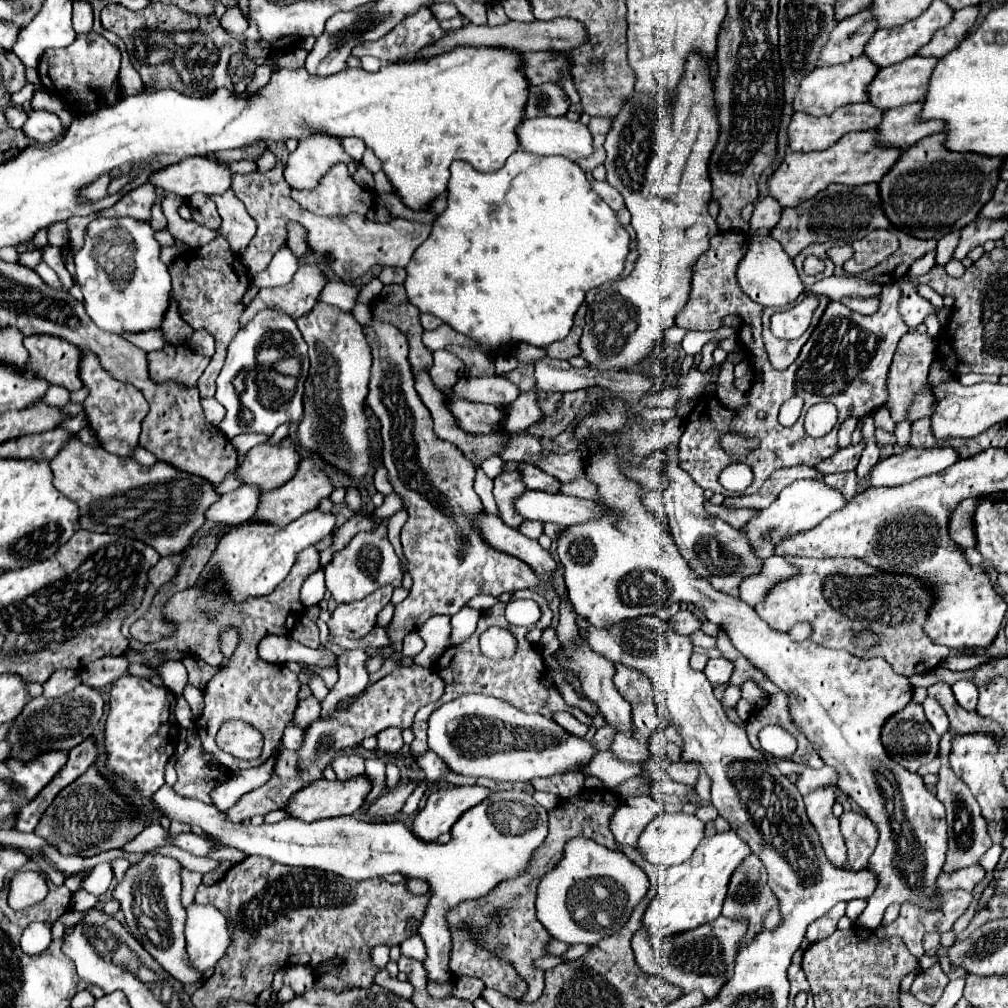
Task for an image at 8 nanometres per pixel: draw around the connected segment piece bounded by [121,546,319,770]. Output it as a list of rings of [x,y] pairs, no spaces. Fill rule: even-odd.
[[[311,546],[301,550],[301,554],[297,554],[297,562],[293,564],[293,570],[289,572],[289,578],[285,578],[285,582],[281,582],[281,586],[277,590],[273,590],[269,596],[261,596],[261,598],[249,598],[243,604],[235,604],[235,606],[201,606],[207,604],[207,592],[199,590],[199,588],[187,588],[185,592],[177,592],[173,598],[167,600],[167,604],[163,606],[163,616],[165,620],[173,622],[175,632],[171,638],[165,638],[157,644],[139,644],[131,638],[129,634],[129,626],[141,618],[141,612],[147,612],[147,608],[151,606],[151,596],[155,596],[157,588],[163,586],[165,582],[169,582],[175,574],[177,574],[177,566],[181,562],[181,554],[175,556],[165,556],[157,562],[157,566],[153,566],[153,570],[149,570],[149,586],[145,586],[145,598],[139,606],[139,610],[135,610],[133,616],[125,618],[125,626],[121,628],[121,632],[131,640],[131,648],[135,650],[155,650],[155,652],[171,652],[171,650],[179,650],[179,652],[193,652],[195,656],[199,656],[201,660],[209,662],[211,666],[219,666],[221,664],[221,646],[219,646],[219,636],[223,630],[235,628],[239,632],[239,644],[235,648],[235,654],[229,662],[227,668],[219,670],[211,682],[205,688],[205,708],[203,714],[197,718],[195,728],[197,734],[201,738],[203,750],[215,754],[221,764],[229,764],[229,770],[235,768],[253,768],[263,764],[273,750],[279,746],[279,740],[283,736],[285,726],[293,720],[293,712],[299,704],[299,688],[301,684],[297,682],[297,674],[291,670],[283,670],[283,666],[277,664],[269,664],[265,660],[259,660],[257,654],[257,644],[261,638],[269,636],[269,634],[285,634],[295,626],[295,606],[299,604],[299,588],[303,584],[303,580],[319,570],[319,552]],[[227,720],[243,720],[253,724],[261,734],[263,734],[264,746],[261,756],[253,760],[253,764],[243,762],[233,758],[231,754],[225,754],[223,750],[217,748],[215,744],[215,734],[219,730],[219,726]]]

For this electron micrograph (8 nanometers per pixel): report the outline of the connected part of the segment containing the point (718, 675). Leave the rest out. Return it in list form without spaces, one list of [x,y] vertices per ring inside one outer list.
[[[709,658],[709,662],[707,662],[707,666],[705,666],[703,672],[707,674],[709,682],[713,682],[713,684],[725,684],[731,678],[733,664],[729,660],[725,660],[725,658]]]

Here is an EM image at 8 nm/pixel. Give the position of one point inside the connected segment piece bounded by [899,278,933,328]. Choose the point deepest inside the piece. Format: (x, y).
(913, 308)

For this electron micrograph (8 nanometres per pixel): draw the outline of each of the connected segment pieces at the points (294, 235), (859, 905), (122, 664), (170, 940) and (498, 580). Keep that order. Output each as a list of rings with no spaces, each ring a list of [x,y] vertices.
[[[289,224],[287,246],[293,250],[293,254],[297,256],[297,260],[303,260],[305,256],[309,256],[307,242],[305,242],[305,230],[299,224]]]
[[[851,900],[851,902],[847,904],[847,918],[849,918],[853,924],[857,924],[857,918],[863,914],[865,902],[867,902],[867,900]]]
[[[121,656],[121,658],[101,658],[101,660],[85,666],[83,684],[99,690],[99,688],[115,682],[123,674],[127,674],[127,668],[129,668],[129,662],[127,662],[125,656]]]
[[[147,854],[143,862],[131,866],[113,890],[113,898],[121,902],[121,910],[125,914],[125,922],[135,940],[179,982],[197,984],[205,980],[205,974],[197,974],[193,964],[189,962],[189,954],[185,950],[185,908],[181,906],[181,864],[173,858],[161,854]]]
[[[371,320],[363,334],[373,354],[369,408],[379,416],[383,434],[383,462],[389,472],[393,492],[401,496],[409,518],[401,530],[401,544],[407,558],[413,588],[409,596],[397,604],[389,624],[389,638],[403,642],[405,634],[419,630],[427,618],[435,614],[453,616],[465,602],[477,594],[501,596],[521,588],[537,588],[541,580],[525,562],[485,546],[473,516],[483,514],[483,504],[473,490],[475,468],[463,458],[455,444],[449,444],[433,432],[433,420],[417,390],[413,388],[413,372],[409,366],[409,344],[405,334],[395,326]]]

